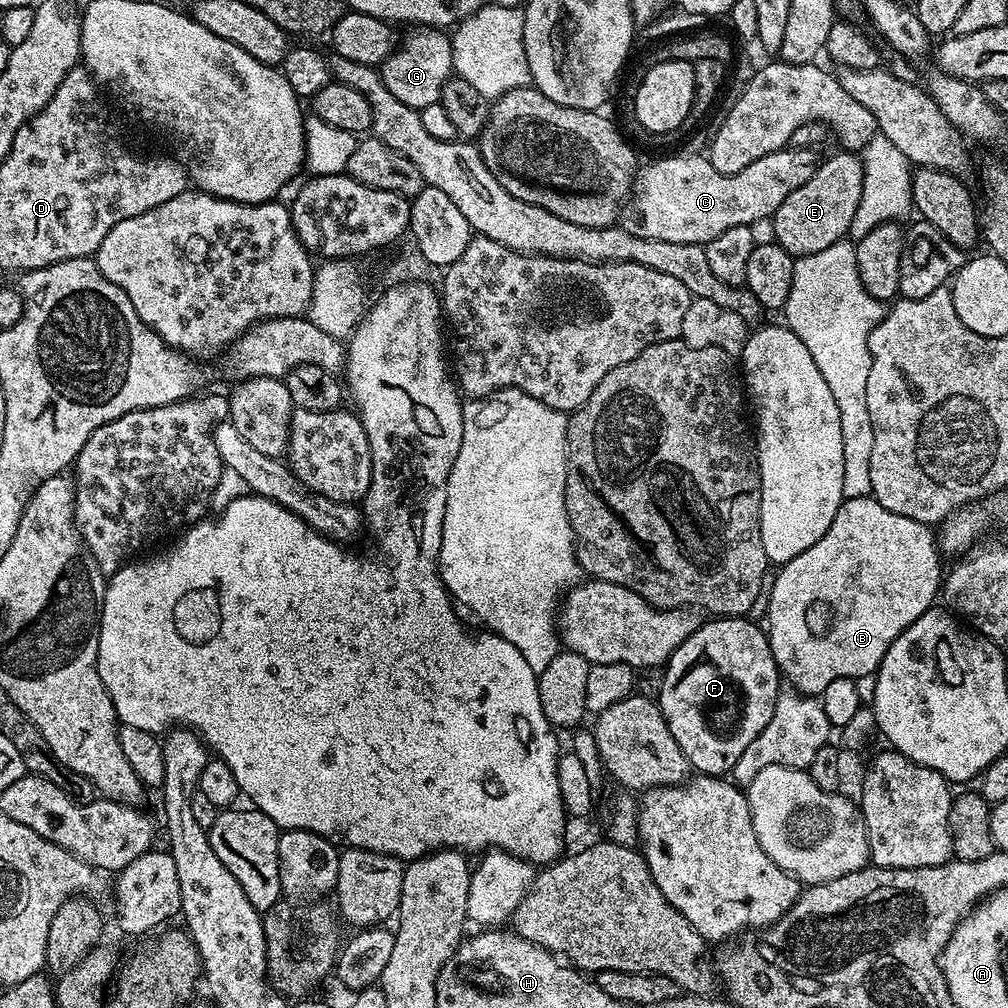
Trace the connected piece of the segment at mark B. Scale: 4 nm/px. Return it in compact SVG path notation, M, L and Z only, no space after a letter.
M872 495L863 496L862 498L850 498L849 500L844 499L840 504L834 522L830 522L830 530L826 530L823 538L818 542L814 542L814 546L810 546L810 550L802 550L802 554L798 554L798 558L783 564L777 571L780 573L777 576L775 573L771 577L770 587L766 592L768 598L766 635L770 642L770 650L774 654L776 664L780 667L783 679L787 683L789 680L792 683L789 685L795 691L803 692L805 696L819 697L820 693L826 690L826 686L830 686L830 682L834 682L834 678L846 678L847 676L853 678L861 678L860 676L871 677L879 668L886 650L890 650L894 638L898 638L898 634L902 634L902 630L906 630L918 618L922 618L922 614L926 614L929 608L937 603L942 592L940 560L942 561L942 553L938 543L938 536L929 525L918 522L914 518L906 518L902 514L894 514L890 510L886 510L886 506L878 503Z

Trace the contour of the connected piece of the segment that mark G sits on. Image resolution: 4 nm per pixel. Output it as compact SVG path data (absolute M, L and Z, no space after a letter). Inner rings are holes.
M417 27L408 37L399 41L395 52L390 53L379 65L382 82L390 89L390 94L398 98L398 102L406 102L406 106L422 109L431 104L440 103L442 86L447 80L453 79L454 54L452 53L452 38L447 31Z

